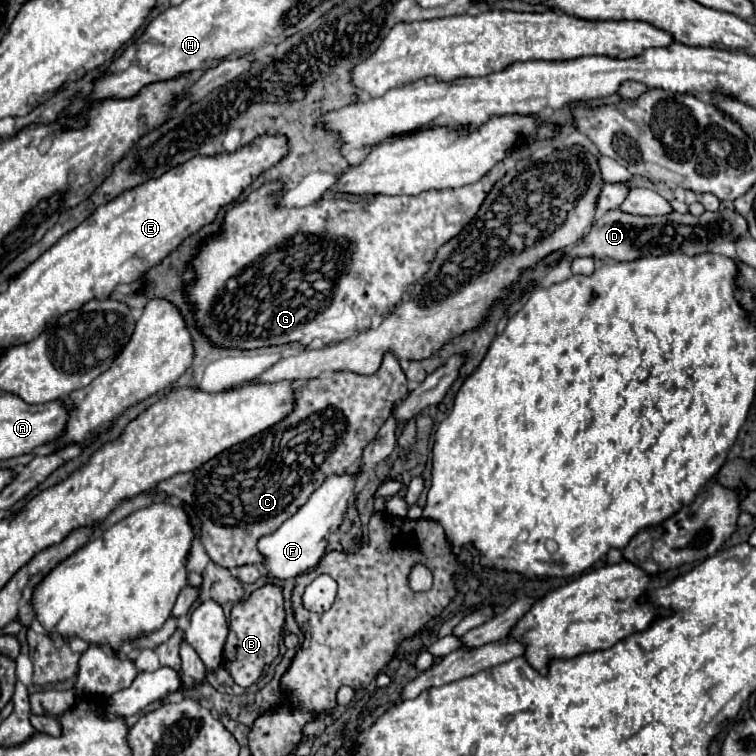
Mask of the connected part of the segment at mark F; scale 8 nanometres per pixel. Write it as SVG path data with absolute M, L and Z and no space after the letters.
M346 473L342 477L330 477L330 481L324 481L310 495L306 505L302 505L302 509L296 515L284 521L280 529L258 539L258 551L264 557L264 567L268 571L266 575L270 579L278 579L278 581L292 579L316 567L316 563L326 551L330 533L336 531L344 521L348 499L354 493L354 483L356 483L356 473Z

